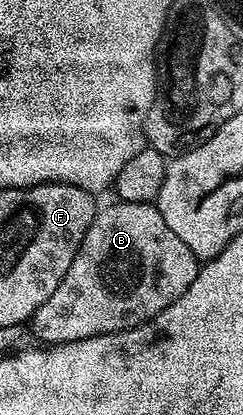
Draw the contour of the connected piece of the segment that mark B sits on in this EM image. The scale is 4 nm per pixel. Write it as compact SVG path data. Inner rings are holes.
M113 203L95 216L92 226L88 226L88 234L84 234L84 242L80 242L76 258L72 258L72 266L68 266L68 274L52 290L52 298L34 312L28 328L34 331L38 339L35 341L53 346L135 328L172 306L192 286L200 267L198 256L180 242L180 237L164 222L160 210L154 204Z

